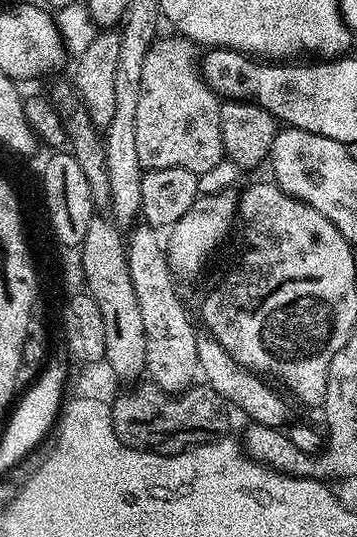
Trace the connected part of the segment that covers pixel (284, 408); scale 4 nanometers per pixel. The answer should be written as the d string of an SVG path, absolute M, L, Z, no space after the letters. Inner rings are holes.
M200 334L197 338L197 358L199 359L199 371L206 387L217 390L227 399L228 405L240 408L247 420L252 424L264 424L267 427L282 429L283 423L291 416L291 408L287 400L275 388L263 382L264 377L251 371L250 368L243 368L231 357L210 334Z

